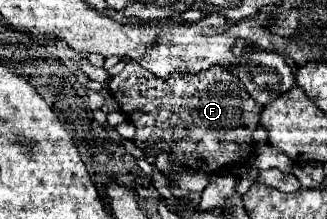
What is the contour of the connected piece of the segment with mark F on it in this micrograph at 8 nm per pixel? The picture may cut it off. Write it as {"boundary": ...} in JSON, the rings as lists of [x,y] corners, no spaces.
{"boundary":[[[128,62],[118,76],[110,78],[108,86],[122,112],[138,128],[132,140],[140,148],[152,148],[156,152],[162,150],[174,152],[170,156],[176,158],[180,166],[186,166],[190,170],[202,168],[208,174],[214,174],[232,164],[246,164],[248,158],[254,154],[254,146],[250,144],[252,144],[252,132],[260,124],[262,106],[248,96],[238,76],[234,76],[228,70],[222,70],[220,66],[212,66],[210,70],[204,70],[200,74],[172,74],[172,78],[168,80],[160,80],[148,70],[144,70],[138,62]]]}

